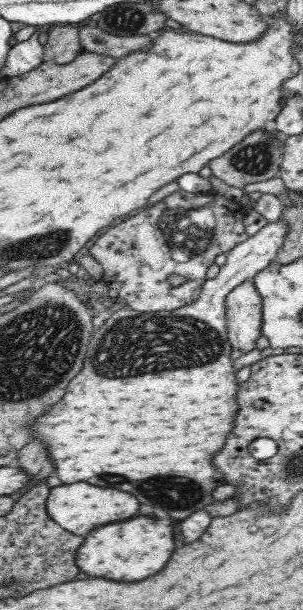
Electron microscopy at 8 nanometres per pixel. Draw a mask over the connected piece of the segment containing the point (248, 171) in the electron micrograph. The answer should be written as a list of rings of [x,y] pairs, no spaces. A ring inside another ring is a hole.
[[[266,127],[251,132],[238,144],[235,144],[228,152],[209,162],[213,175],[223,180],[230,186],[244,188],[246,184],[264,182],[278,176],[283,161],[283,137],[282,134],[272,135],[271,129]]]

